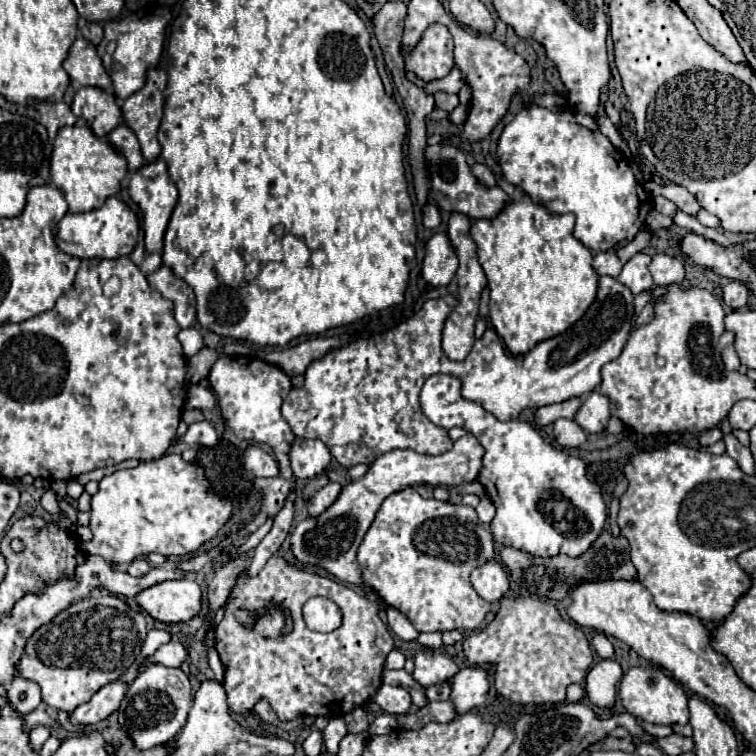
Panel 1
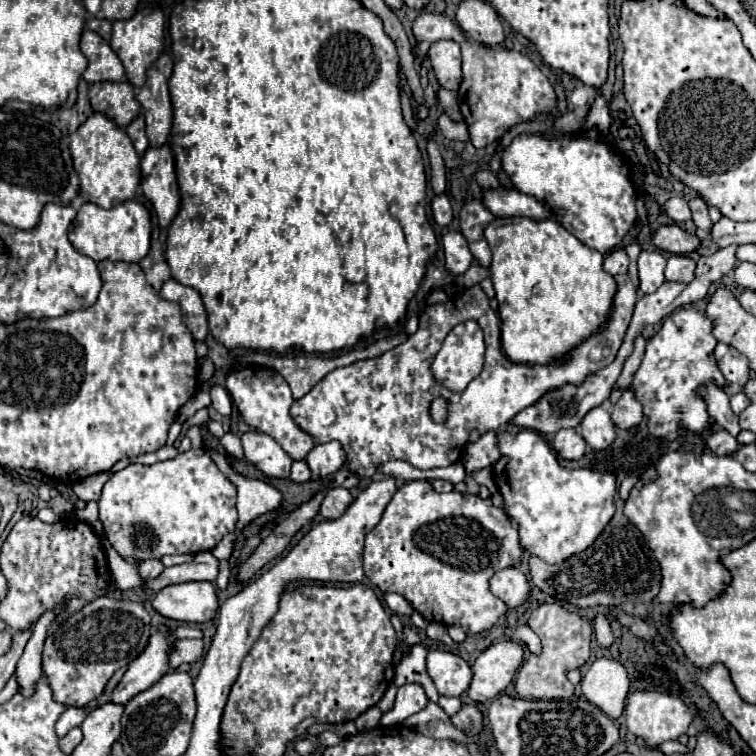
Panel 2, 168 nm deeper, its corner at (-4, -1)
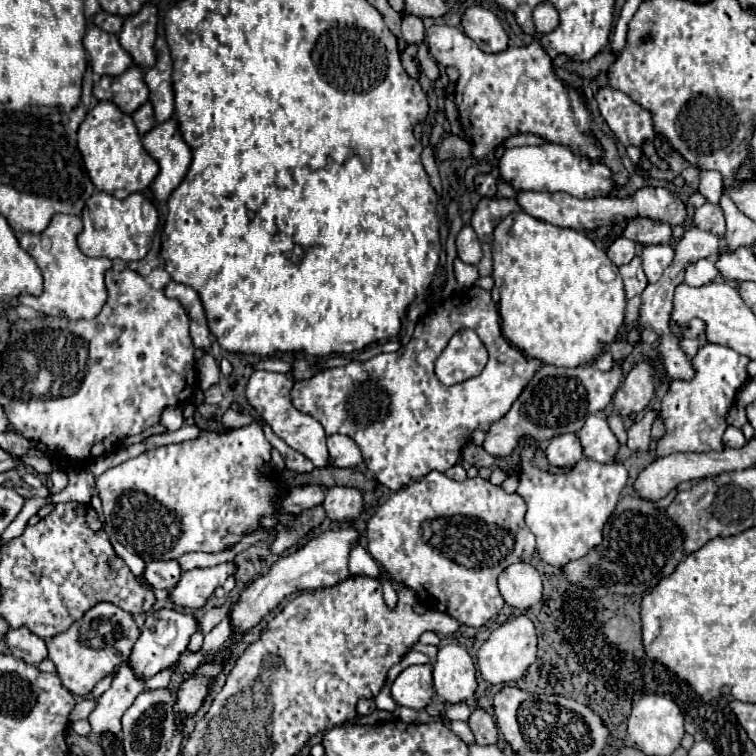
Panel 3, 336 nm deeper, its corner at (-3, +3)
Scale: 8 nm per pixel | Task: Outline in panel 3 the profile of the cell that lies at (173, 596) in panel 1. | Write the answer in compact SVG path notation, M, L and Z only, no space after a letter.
M234 563L186 571L182 573L176 587L170 589L170 601L182 609L192 609L192 611L202 609L212 597L214 589L224 585L226 577L234 571L236 571Z

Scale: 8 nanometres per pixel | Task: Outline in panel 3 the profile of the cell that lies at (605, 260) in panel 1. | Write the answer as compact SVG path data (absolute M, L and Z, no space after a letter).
M620 237L616 239L610 247L608 247L608 257L612 259L612 263L616 263L618 267L632 261L636 255L636 249L634 249L634 241L626 239L626 237Z

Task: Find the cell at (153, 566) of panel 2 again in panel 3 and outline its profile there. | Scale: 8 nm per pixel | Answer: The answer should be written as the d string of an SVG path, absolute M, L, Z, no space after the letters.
M150 561L144 569L144 577L152 587L170 589L180 579L180 567L176 561Z

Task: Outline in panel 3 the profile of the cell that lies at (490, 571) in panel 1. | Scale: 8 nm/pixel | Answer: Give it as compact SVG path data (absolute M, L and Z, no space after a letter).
M514 563L498 577L498 589L508 605L526 611L542 599L542 579L530 563Z

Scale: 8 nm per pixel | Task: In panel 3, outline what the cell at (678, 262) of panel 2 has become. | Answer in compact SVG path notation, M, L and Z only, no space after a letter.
M700 259L692 265L686 267L686 275L684 275L684 283L692 285L692 287L702 287L710 281L714 281L718 277L718 269L714 265L712 259Z

